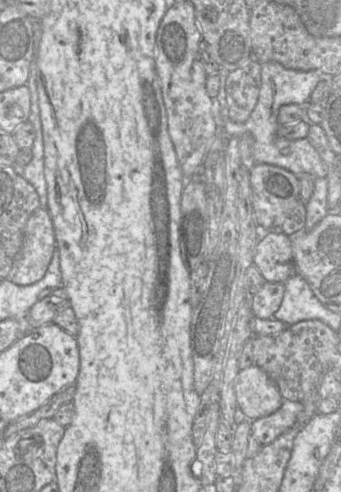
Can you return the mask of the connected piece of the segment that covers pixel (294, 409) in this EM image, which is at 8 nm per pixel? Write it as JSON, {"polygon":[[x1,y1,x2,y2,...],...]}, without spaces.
{"polygon":[[284,399,280,408,272,414,249,420,251,435,262,446,268,445,296,424,302,410,302,402]]}

